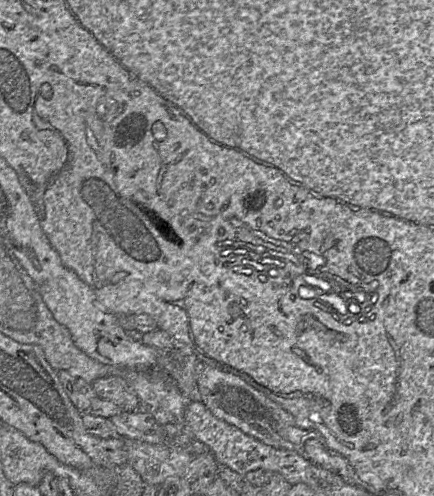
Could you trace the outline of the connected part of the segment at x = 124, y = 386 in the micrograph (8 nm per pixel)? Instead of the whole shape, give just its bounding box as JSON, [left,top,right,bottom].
[91,377,139,411]

